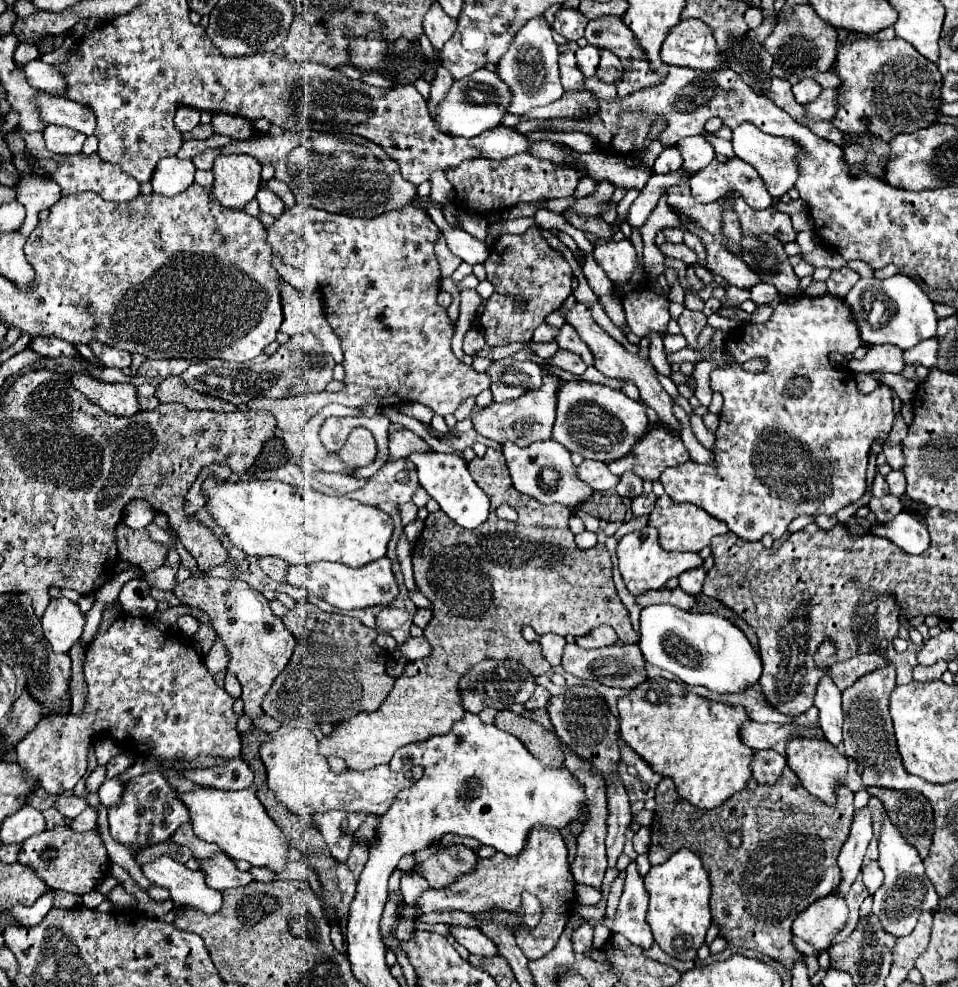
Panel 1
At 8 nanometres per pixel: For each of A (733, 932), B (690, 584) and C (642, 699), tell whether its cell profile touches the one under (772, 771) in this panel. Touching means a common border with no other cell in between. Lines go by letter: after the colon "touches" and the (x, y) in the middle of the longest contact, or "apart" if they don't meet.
A: touches (769, 785)
B: apart
C: touches (750, 764)

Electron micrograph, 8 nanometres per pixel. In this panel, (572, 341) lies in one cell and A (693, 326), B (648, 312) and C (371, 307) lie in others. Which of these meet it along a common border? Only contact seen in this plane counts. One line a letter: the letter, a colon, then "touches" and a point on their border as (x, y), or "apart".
A: apart
B: apart
C: apart

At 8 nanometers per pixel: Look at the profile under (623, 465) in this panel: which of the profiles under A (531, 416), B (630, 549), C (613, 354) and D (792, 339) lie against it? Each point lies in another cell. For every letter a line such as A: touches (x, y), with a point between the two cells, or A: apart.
A: apart
B: apart
C: touches (668, 427)
D: touches (672, 467)

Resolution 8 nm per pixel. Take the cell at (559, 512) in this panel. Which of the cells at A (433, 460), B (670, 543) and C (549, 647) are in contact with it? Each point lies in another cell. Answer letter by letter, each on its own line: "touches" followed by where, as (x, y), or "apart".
A: touches (487, 497)
B: apart
C: touches (543, 654)

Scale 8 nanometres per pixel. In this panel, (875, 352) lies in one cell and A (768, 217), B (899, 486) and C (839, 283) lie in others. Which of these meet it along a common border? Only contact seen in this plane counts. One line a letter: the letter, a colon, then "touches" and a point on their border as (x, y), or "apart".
A: apart
B: apart
C: apart

